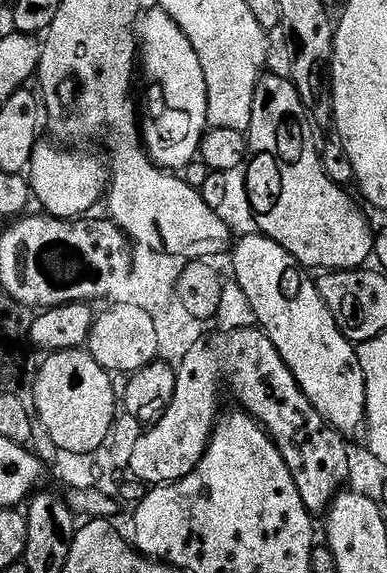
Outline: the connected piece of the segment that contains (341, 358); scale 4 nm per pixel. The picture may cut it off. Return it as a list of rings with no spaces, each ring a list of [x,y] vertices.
[[[253,231],[250,237],[245,237],[241,242],[234,244],[231,249],[231,256],[233,262],[232,276],[237,281],[239,287],[243,289],[243,294],[247,295],[250,300],[250,305],[254,309],[256,317],[256,324],[268,335],[271,343],[275,343],[277,348],[277,355],[282,366],[285,365],[293,372],[296,388],[301,390],[301,394],[307,398],[315,407],[315,411],[319,411],[319,415],[328,425],[333,426],[338,433],[342,435],[350,435],[357,428],[360,430],[366,424],[365,420],[365,404],[367,403],[367,391],[365,390],[365,376],[363,375],[363,367],[359,363],[359,355],[357,354],[357,345],[352,341],[348,341],[343,335],[343,331],[339,331],[339,323],[335,323],[335,315],[331,315],[331,311],[327,307],[327,303],[323,303],[323,295],[319,295],[317,290],[316,280],[289,254],[283,247],[279,247],[279,243],[275,243],[271,238],[262,235],[260,232]]]

